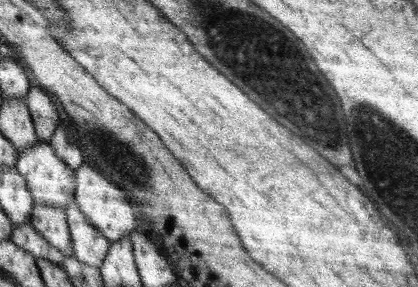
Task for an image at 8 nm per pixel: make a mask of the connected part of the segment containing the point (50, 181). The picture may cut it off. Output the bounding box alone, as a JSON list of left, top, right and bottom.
[16,142,76,209]

